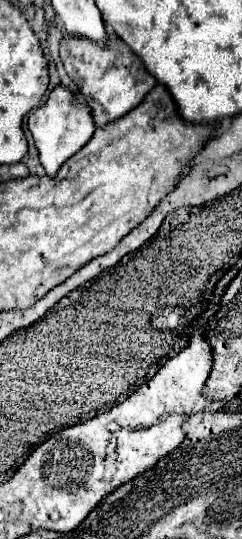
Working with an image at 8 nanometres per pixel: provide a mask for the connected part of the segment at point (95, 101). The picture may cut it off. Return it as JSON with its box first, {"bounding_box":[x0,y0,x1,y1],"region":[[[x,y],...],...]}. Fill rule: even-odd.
{"bounding_box":[60,35,156,127],"region":[[[66,35],[60,41],[60,57],[68,77],[84,93],[96,127],[104,127],[106,123],[112,123],[124,117],[128,111],[136,109],[142,103],[144,95],[156,85],[156,79],[146,73],[140,59],[132,55],[130,47],[126,47],[126,43],[122,43],[116,35],[110,35],[106,47],[100,47],[80,37]]]}

